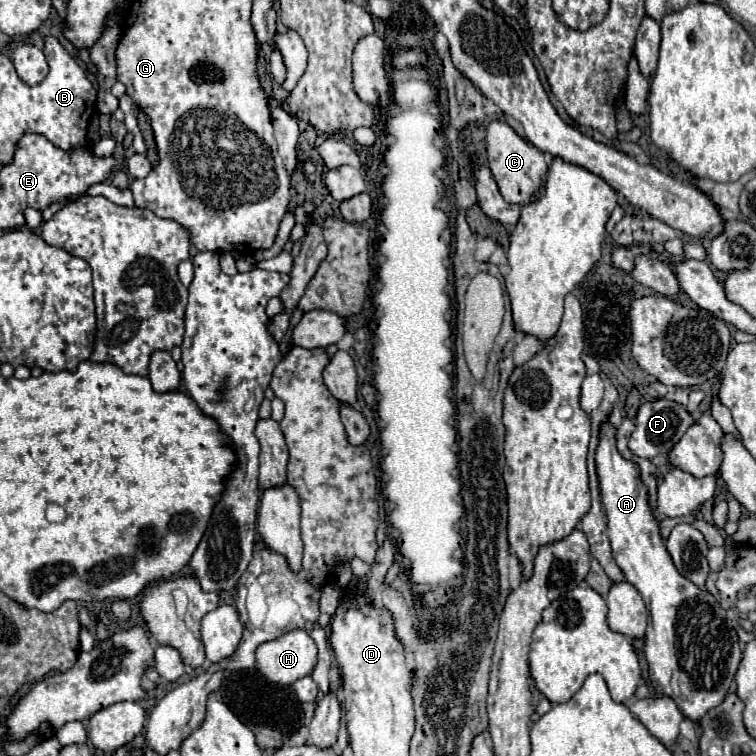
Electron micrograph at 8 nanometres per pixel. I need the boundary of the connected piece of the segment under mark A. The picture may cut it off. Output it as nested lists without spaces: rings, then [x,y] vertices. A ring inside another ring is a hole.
[[[610,422],[600,424],[600,442],[596,450],[596,474],[600,484],[600,496],[608,518],[608,538],[612,544],[612,556],[616,564],[622,568],[626,580],[640,592],[648,610],[648,628],[646,628],[646,646],[644,654],[650,666],[650,682],[652,686],[674,698],[682,714],[694,722],[698,722],[710,708],[718,706],[726,692],[730,690],[732,678],[738,670],[738,662],[742,658],[738,636],[734,624],[730,622],[726,610],[720,602],[708,592],[686,580],[678,574],[672,564],[672,558],[664,546],[660,536],[660,526],[656,516],[648,506],[648,488],[640,482],[640,474],[636,472],[636,462],[622,458],[616,448],[616,428]]]

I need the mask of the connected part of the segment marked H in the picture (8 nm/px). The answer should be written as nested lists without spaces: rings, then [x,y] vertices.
[[[292,630],[286,632],[284,636],[264,642],[258,646],[256,650],[256,664],[260,668],[260,672],[274,684],[294,684],[296,680],[312,674],[314,666],[316,666],[316,644],[310,638],[310,634],[306,630]]]

